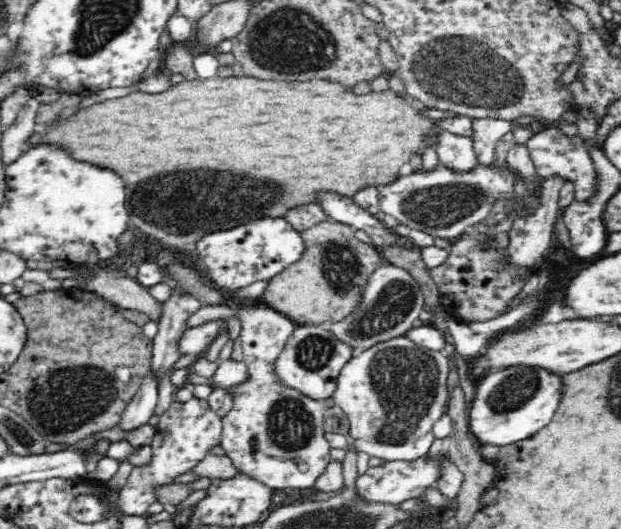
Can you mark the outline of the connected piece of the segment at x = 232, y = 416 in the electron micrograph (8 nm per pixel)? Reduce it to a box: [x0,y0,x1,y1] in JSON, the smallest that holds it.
[220,308,331,490]

